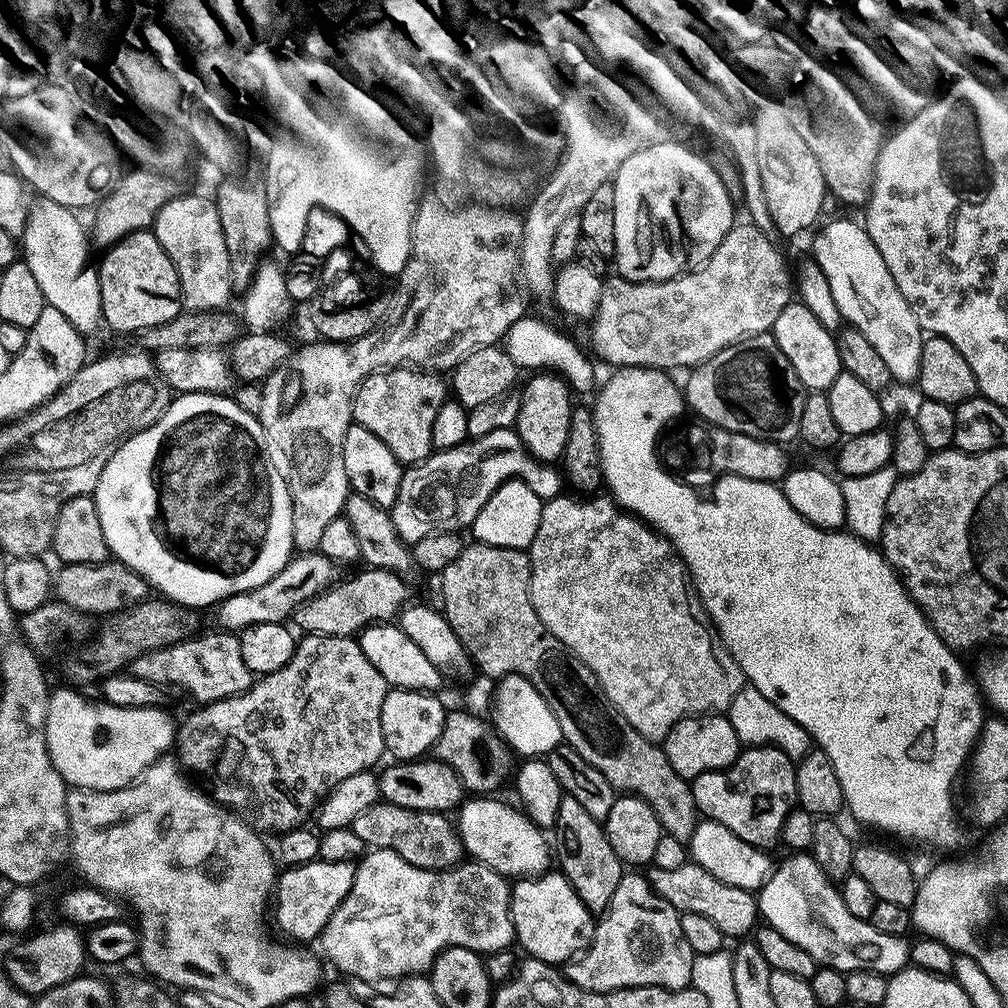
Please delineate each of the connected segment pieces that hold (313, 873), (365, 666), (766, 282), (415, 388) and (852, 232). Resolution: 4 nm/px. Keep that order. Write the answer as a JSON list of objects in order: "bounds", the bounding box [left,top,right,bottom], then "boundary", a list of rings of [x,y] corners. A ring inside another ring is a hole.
[{"bounds":[274,862,357,940],"boundary":[[[317,862],[301,868],[289,868],[279,877],[274,892],[276,924],[288,936],[296,940],[316,940],[323,937],[332,915],[340,908],[354,886],[357,865],[326,864]],[[285,875],[285,876],[284,876]]]},{"bounds":[174,635,390,834],"boundary":[[[305,635],[296,645],[294,658],[282,670],[257,679],[252,687],[241,696],[230,697],[228,700],[201,707],[198,710],[201,712],[194,713],[185,724],[181,723],[176,733],[174,748],[175,751],[178,750],[184,755],[185,762],[196,772],[212,772],[216,768],[215,799],[229,812],[239,816],[244,823],[249,824],[261,834],[276,831],[276,833],[290,832],[303,821],[300,819],[303,818],[307,808],[315,809],[317,807],[318,801],[325,795],[324,788],[331,789],[354,775],[373,771],[376,768],[375,764],[383,756],[386,756],[384,735],[382,734],[382,706],[389,691],[390,686],[386,682],[386,678],[382,678],[382,674],[378,674],[378,670],[374,670],[370,658],[366,658],[366,654],[362,650],[359,639],[347,636]]]},{"bounds":[591,222,794,370],"boundary":[[[740,222],[733,225],[730,234],[723,239],[722,245],[715,251],[715,254],[708,261],[705,261],[704,266],[685,273],[681,277],[669,278],[663,281],[633,281],[621,276],[614,276],[607,283],[604,282],[602,286],[603,298],[599,307],[599,314],[597,314],[597,320],[591,330],[598,338],[599,349],[602,350],[603,356],[605,356],[606,365],[611,367],[654,368],[656,370],[674,370],[676,368],[694,370],[706,363],[706,361],[713,360],[718,353],[735,347],[750,337],[756,338],[767,335],[770,328],[774,326],[775,319],[784,313],[788,307],[791,307],[792,300],[790,300],[790,296],[794,294],[791,271],[789,274],[786,262],[778,252],[778,248],[774,242],[768,240],[751,222],[744,222],[744,224]]]},{"bounds":[355,368,450,465],"boundary":[[[411,368],[377,372],[356,394],[355,423],[386,442],[386,446],[390,446],[394,458],[398,458],[401,465],[425,463],[434,451],[434,418],[438,418],[438,410],[442,410],[442,406],[450,400],[449,385],[440,380],[443,379],[439,375]]]},{"bounds":[811,220,914,370],"boundary":[[[832,220],[826,224],[815,233],[817,236],[812,244],[811,255],[822,268],[819,275],[830,290],[841,325],[849,327],[857,339],[864,340],[866,346],[870,346],[870,350],[874,350],[874,354],[886,362],[886,366],[894,370],[908,368],[914,356],[914,325],[896,300],[894,290],[886,278],[890,266],[886,266],[878,246],[874,246],[874,238],[870,238],[863,223]]]}]

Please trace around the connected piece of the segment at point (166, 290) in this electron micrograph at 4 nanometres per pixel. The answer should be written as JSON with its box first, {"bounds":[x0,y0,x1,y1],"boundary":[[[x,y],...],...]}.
{"bounds":[98,231,182,337],"boundary":[[[155,231],[131,232],[125,240],[119,240],[103,253],[104,261],[98,265],[101,286],[101,310],[103,323],[124,336],[135,337],[137,334],[155,327],[166,326],[174,322],[182,313],[180,298],[180,279],[176,267],[158,242]]]}

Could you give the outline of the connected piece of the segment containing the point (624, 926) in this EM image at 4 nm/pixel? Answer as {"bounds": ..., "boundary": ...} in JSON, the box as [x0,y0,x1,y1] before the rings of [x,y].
{"bounds":[562,879,698,996],"boundary":[[[622,879],[613,889],[606,893],[606,901],[602,912],[596,915],[596,929],[590,938],[590,942],[582,949],[577,956],[572,956],[569,960],[563,961],[562,968],[564,968],[564,976],[562,975],[563,983],[567,984],[576,992],[582,994],[590,994],[591,996],[600,996],[603,992],[614,992],[618,988],[686,988],[692,984],[692,975],[694,974],[694,966],[698,959],[698,955],[691,948],[690,943],[686,940],[686,935],[683,934],[682,926],[680,925],[681,917],[677,916],[674,910],[664,908],[663,905],[653,902],[646,898],[643,900],[638,893],[629,885],[627,879]]]}

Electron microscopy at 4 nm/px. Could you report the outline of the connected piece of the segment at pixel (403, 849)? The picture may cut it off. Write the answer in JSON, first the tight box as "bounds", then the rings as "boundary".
{"bounds":[350,802,462,872],"boundary":[[[383,802],[354,818],[350,831],[369,849],[393,851],[410,866],[422,871],[442,872],[453,867],[452,859],[462,852],[457,827],[436,812],[411,812]]]}

